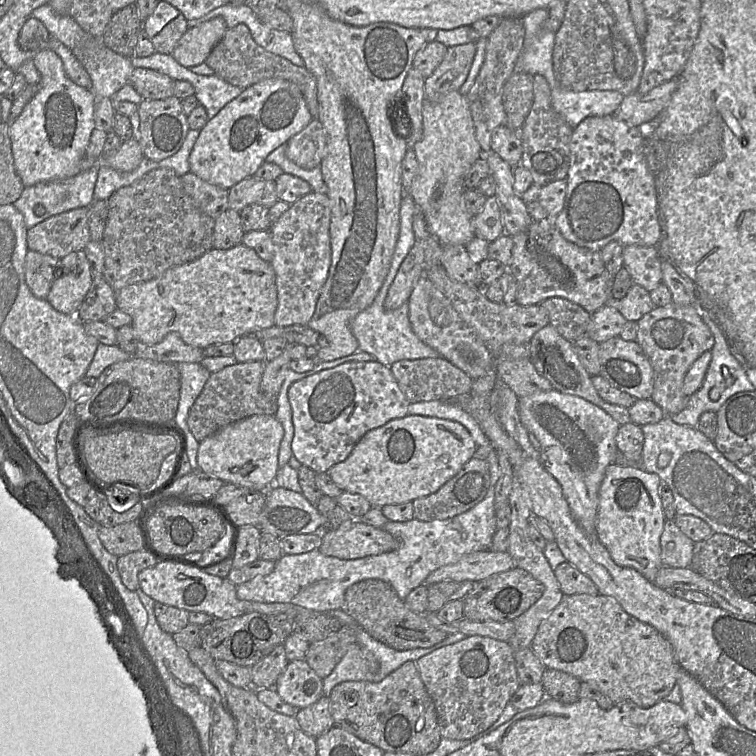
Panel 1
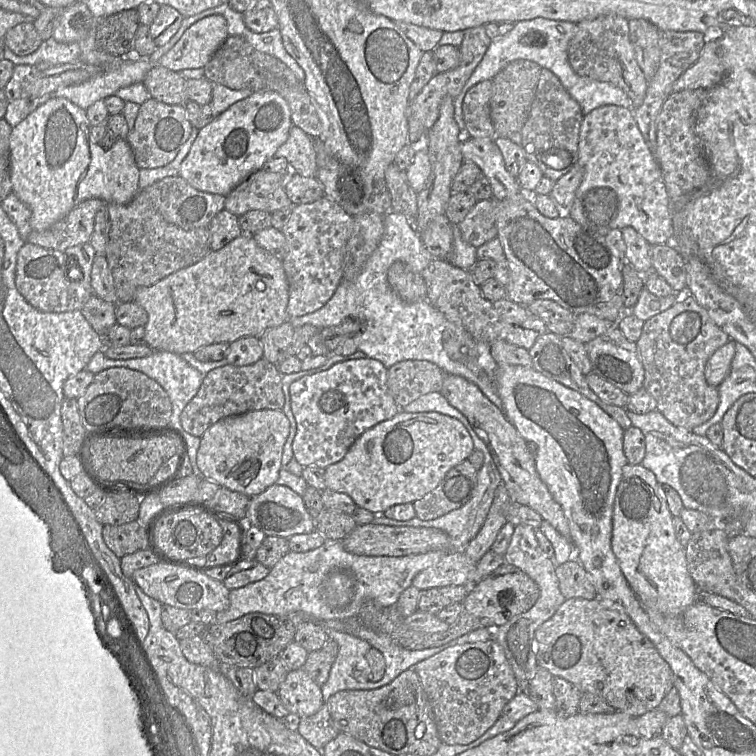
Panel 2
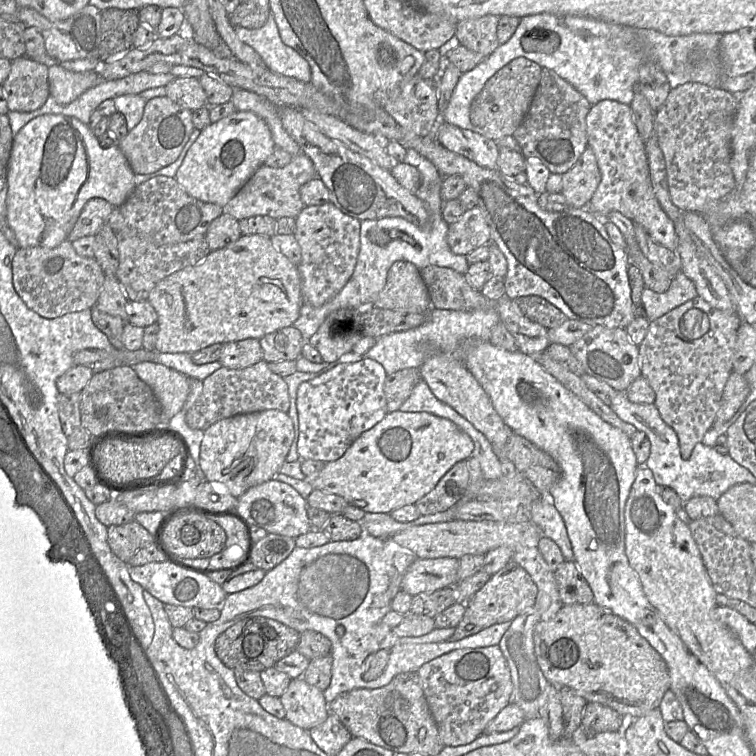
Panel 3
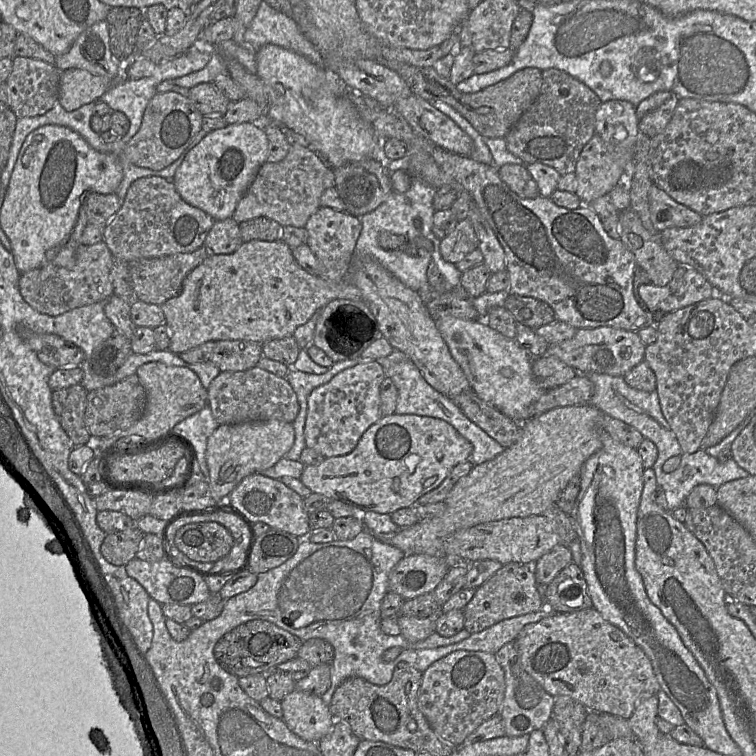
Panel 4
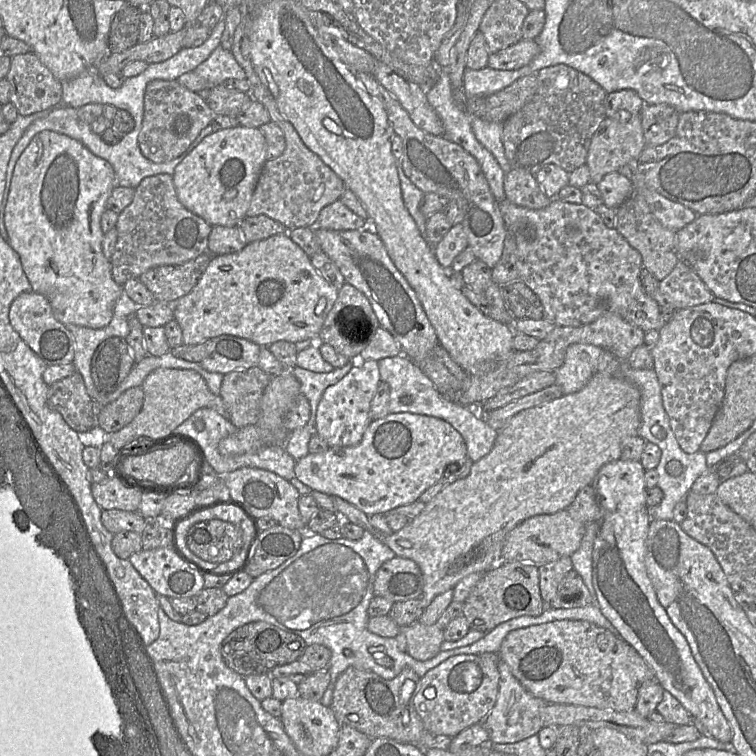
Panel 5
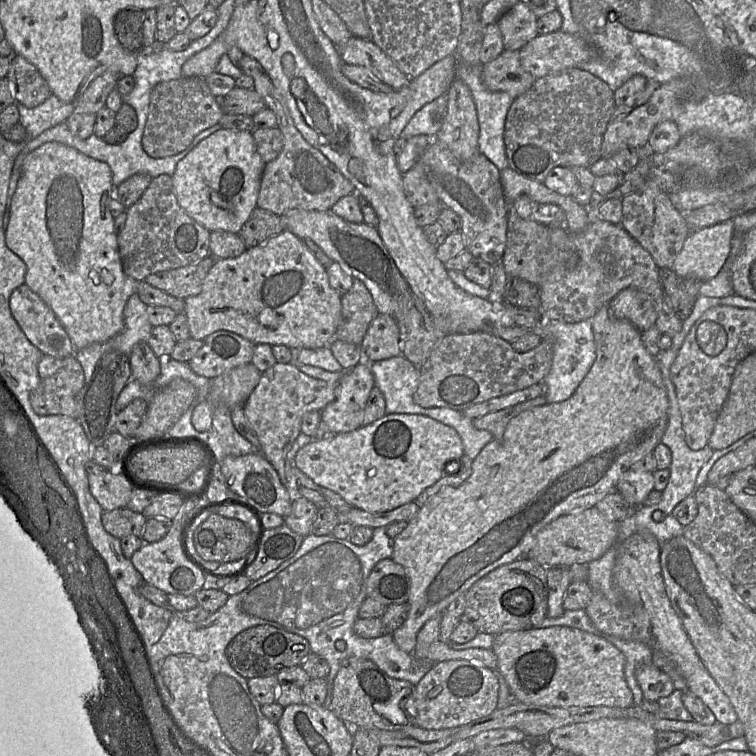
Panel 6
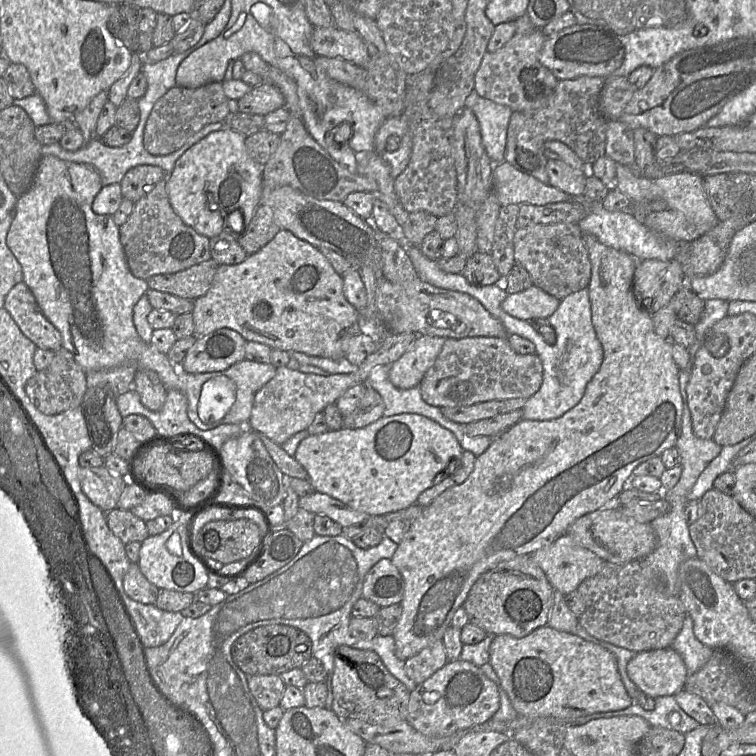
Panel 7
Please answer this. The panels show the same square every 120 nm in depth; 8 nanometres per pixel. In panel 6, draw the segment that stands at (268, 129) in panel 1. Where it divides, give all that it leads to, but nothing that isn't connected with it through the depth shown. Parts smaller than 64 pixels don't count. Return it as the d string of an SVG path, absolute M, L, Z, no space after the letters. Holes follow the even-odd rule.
M221 128L200 141L177 162L172 174L173 190L181 208L209 231L242 227L256 207L265 162L256 150L252 132Z

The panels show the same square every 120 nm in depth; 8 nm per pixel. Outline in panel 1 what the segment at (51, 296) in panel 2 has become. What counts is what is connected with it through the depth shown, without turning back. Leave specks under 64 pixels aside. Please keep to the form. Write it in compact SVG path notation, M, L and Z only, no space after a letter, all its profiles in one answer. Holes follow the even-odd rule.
M28 250L24 263L25 281L35 297L46 300L54 279L60 275L59 261L50 255Z

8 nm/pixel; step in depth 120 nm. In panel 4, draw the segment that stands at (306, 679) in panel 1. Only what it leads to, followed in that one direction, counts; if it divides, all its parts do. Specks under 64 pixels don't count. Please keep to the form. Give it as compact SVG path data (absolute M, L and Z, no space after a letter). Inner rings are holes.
M295 689L280 702L282 719L303 740L318 743L332 731L336 719L321 697Z

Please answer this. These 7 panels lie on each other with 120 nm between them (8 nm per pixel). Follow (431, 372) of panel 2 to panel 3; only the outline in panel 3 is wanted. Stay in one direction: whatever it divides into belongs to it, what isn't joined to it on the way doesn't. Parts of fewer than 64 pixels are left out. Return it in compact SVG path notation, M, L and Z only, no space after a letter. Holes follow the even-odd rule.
M406 368L387 375L384 383L384 394L388 413L400 409L420 379L422 378L417 368Z

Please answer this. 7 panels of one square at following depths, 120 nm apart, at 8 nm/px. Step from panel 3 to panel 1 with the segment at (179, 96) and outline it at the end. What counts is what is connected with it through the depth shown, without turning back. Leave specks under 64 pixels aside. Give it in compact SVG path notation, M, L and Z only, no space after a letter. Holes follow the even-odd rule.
M134 68L129 83L144 100L162 100L174 96L174 80L157 70Z

